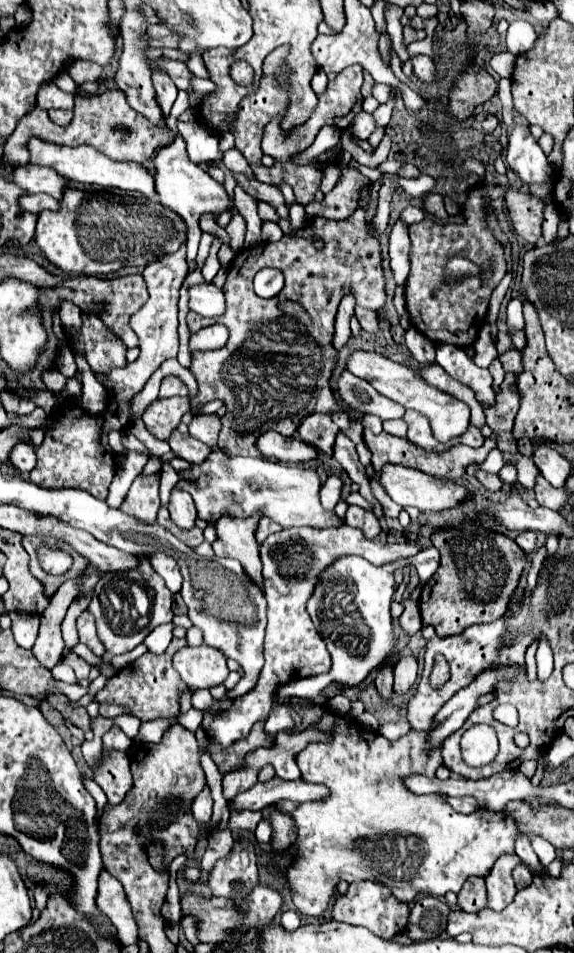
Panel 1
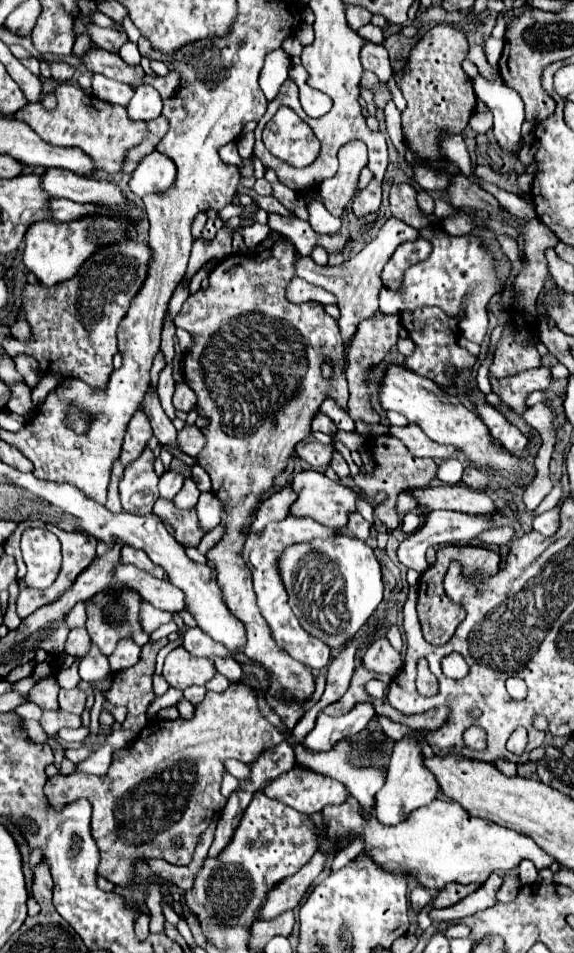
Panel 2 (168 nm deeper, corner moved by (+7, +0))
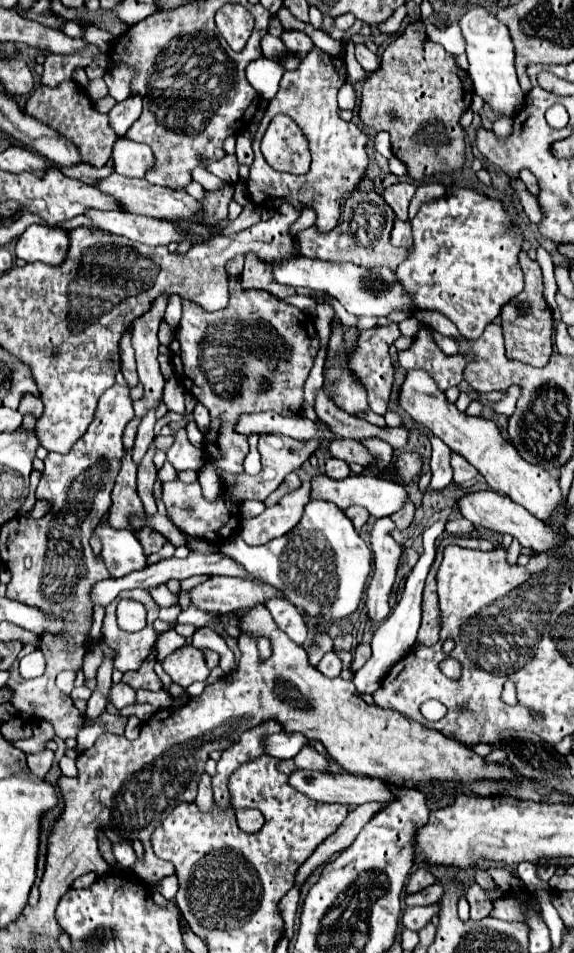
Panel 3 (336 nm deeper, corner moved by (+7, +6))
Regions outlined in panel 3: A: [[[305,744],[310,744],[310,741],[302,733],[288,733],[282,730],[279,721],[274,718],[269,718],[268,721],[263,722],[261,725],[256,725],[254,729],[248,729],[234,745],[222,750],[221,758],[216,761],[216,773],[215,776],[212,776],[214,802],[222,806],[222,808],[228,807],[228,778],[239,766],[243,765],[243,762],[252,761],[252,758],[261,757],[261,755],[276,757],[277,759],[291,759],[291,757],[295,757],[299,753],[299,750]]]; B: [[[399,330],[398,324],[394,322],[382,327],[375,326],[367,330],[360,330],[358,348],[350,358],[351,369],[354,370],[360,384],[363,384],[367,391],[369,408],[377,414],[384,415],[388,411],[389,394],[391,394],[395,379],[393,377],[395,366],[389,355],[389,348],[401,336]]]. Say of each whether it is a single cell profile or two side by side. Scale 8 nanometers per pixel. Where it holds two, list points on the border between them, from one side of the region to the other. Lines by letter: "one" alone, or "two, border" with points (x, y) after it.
A: two, border (282, 730), (271, 733), (262, 740), (261, 748), (264, 754)
B: one

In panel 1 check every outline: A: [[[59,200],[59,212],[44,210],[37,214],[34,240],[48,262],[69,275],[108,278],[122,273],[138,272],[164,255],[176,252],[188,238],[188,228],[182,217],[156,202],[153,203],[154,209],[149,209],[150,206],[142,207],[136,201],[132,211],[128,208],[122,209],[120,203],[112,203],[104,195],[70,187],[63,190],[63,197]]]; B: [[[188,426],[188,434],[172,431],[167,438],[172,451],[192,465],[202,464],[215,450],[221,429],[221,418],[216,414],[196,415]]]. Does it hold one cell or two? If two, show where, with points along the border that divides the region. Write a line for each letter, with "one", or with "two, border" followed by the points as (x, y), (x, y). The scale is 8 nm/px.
A: one
B: two, border (188, 434), (201, 440), (212, 450)

